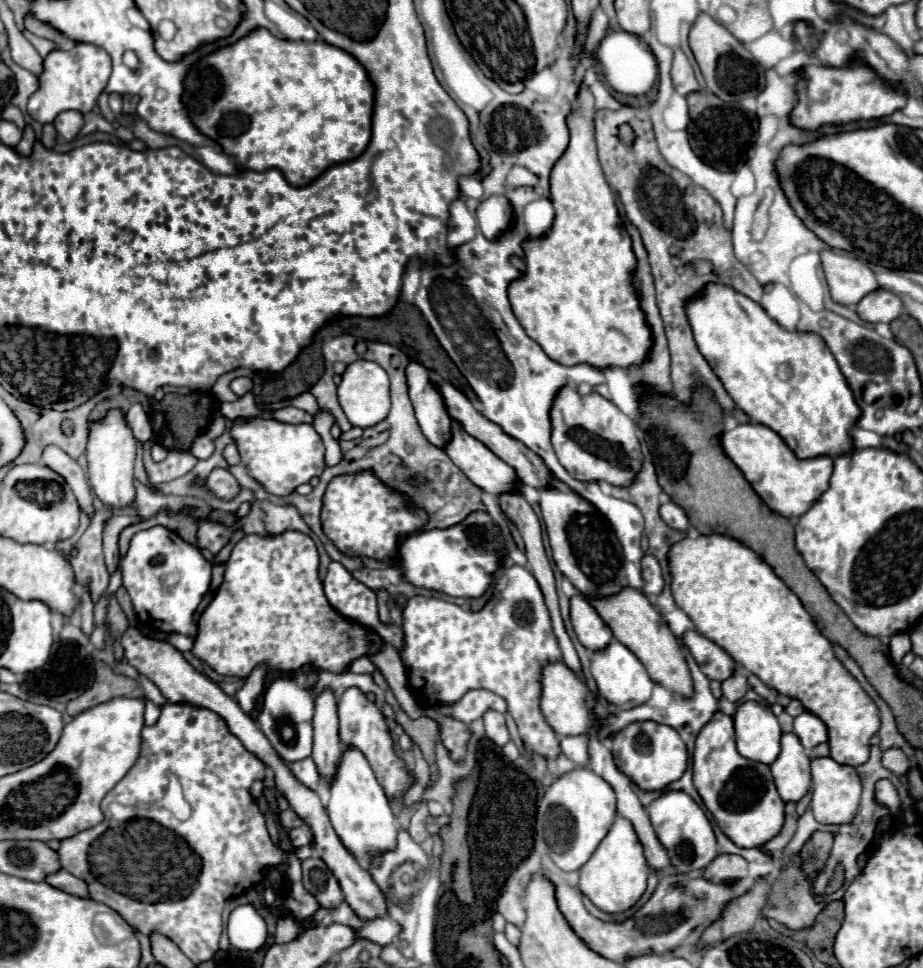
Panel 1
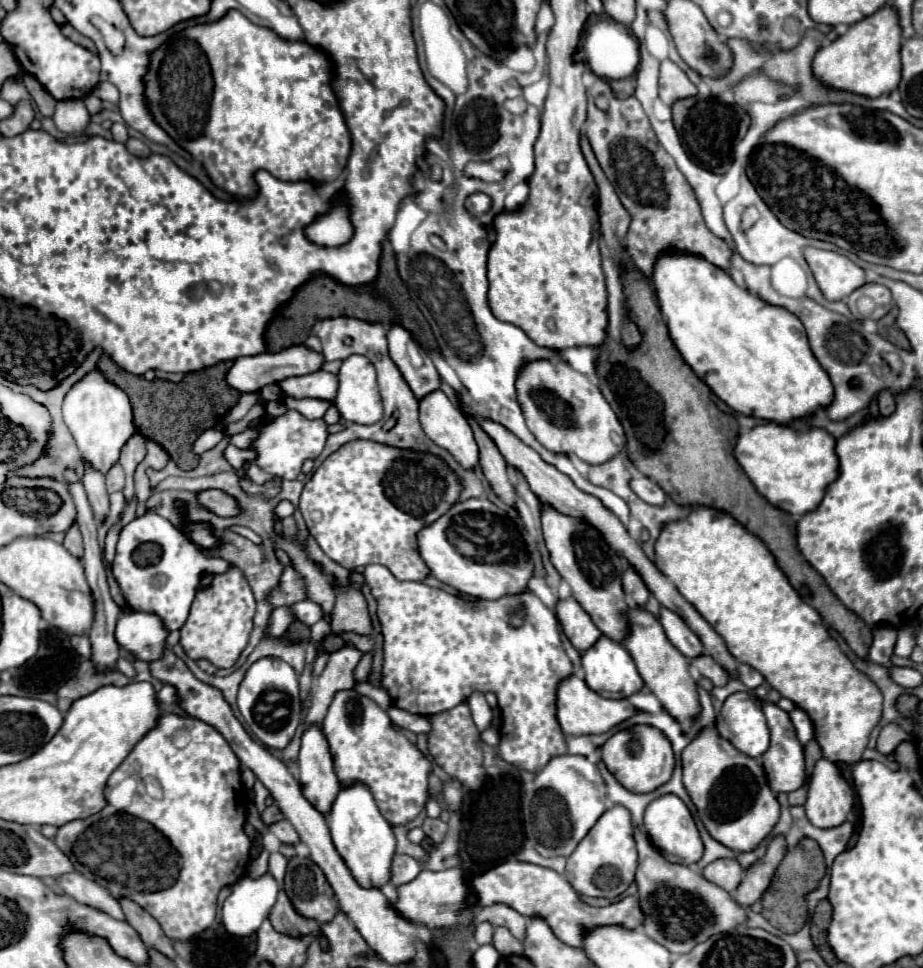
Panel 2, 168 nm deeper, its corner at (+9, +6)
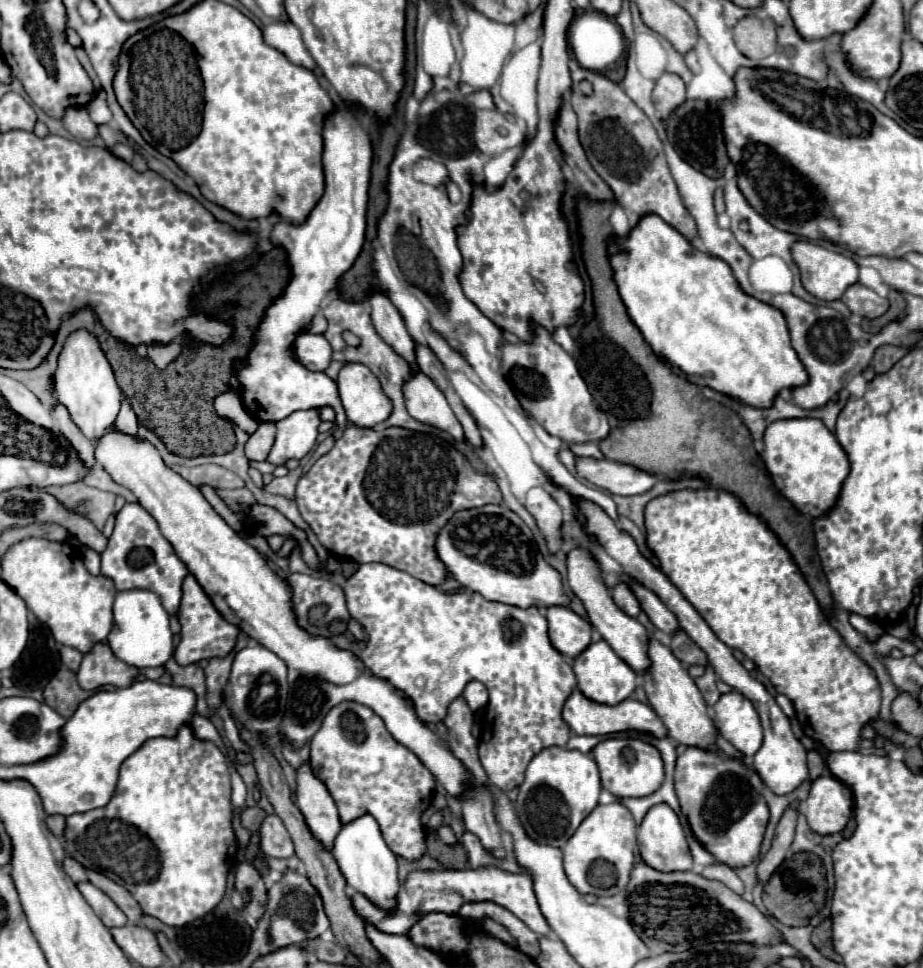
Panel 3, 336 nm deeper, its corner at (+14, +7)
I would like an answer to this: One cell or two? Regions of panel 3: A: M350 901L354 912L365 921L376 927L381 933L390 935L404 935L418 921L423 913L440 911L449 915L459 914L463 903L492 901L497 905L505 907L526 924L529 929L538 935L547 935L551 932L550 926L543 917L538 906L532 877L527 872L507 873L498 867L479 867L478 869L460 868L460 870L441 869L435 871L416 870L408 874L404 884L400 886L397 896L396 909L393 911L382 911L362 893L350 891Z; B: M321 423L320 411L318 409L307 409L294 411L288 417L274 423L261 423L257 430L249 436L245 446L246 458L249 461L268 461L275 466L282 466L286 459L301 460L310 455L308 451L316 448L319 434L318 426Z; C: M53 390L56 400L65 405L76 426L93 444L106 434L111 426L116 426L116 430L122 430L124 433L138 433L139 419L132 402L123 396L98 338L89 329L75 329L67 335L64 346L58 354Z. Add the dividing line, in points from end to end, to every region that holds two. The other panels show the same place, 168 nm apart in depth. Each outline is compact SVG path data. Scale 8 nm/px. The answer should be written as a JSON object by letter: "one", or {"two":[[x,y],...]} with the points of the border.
{"A":"one","B":{"two":[[275,424],[275,439],[266,457],[267,459]]},"C":{"two":[[123,396],[120,399],[119,409],[115,417],[115,425]]}}

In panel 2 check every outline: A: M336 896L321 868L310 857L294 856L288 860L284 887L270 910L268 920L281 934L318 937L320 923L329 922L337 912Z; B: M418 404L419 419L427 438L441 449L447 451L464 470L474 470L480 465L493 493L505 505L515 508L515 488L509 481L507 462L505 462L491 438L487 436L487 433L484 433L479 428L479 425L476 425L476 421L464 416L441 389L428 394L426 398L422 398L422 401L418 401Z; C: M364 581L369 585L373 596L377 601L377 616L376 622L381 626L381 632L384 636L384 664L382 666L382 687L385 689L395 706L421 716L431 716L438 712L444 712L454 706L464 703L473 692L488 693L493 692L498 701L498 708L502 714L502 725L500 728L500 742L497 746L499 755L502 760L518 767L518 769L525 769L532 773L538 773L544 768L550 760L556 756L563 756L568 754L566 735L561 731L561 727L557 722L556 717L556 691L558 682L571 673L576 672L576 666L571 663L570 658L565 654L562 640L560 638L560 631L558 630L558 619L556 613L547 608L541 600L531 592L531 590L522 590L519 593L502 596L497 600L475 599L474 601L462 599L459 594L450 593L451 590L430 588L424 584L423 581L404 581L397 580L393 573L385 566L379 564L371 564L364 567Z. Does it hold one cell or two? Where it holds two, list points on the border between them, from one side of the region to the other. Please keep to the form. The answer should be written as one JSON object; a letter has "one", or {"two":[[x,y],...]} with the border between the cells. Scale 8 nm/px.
{"A":{"two":[[282,889],[292,905],[300,913],[307,917],[312,917],[319,923]]},"B":{"two":[[468,417],[467,421],[477,444],[478,462],[480,464]]},"C":"one"}

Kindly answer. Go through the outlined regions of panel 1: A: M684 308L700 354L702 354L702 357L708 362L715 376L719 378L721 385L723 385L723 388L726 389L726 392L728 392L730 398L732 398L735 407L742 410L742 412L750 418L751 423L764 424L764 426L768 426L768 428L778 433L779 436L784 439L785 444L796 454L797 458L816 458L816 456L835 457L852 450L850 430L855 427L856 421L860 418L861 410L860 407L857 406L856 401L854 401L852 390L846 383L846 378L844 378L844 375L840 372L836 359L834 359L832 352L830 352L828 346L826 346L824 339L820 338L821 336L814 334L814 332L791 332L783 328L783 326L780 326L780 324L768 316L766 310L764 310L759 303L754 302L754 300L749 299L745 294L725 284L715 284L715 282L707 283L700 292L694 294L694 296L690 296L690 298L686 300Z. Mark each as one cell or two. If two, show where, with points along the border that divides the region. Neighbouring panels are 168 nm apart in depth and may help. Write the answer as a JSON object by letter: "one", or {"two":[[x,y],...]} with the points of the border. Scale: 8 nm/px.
{"A":"one"}

